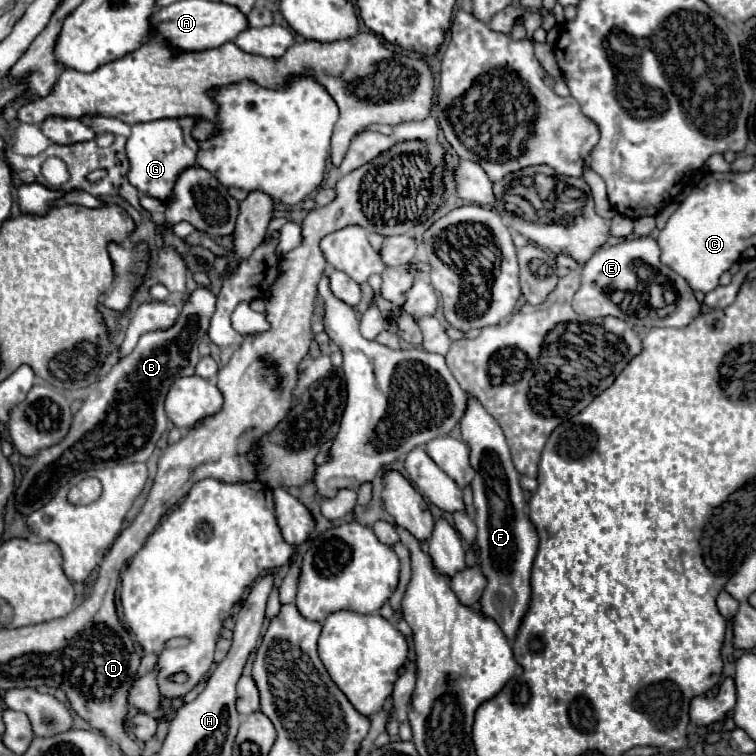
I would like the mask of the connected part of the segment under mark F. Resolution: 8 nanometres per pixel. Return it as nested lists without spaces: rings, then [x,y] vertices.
[[[470,398],[468,410],[460,422],[462,438],[470,446],[470,466],[474,468],[472,490],[474,490],[474,508],[476,508],[476,544],[478,544],[478,564],[488,580],[484,594],[480,598],[480,612],[496,624],[508,640],[514,640],[524,612],[528,610],[532,588],[530,588],[530,568],[538,550],[538,536],[532,520],[526,514],[524,492],[518,484],[520,474],[516,472],[506,438],[498,422],[474,400]]]

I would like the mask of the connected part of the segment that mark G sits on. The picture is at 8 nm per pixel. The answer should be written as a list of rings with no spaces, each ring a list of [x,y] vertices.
[[[178,118],[178,120],[154,120],[144,124],[134,124],[132,134],[126,142],[126,154],[130,158],[130,184],[138,188],[140,194],[152,196],[164,204],[172,200],[172,184],[178,180],[184,168],[196,166],[196,152],[198,144],[192,138],[194,120],[192,118]]]

